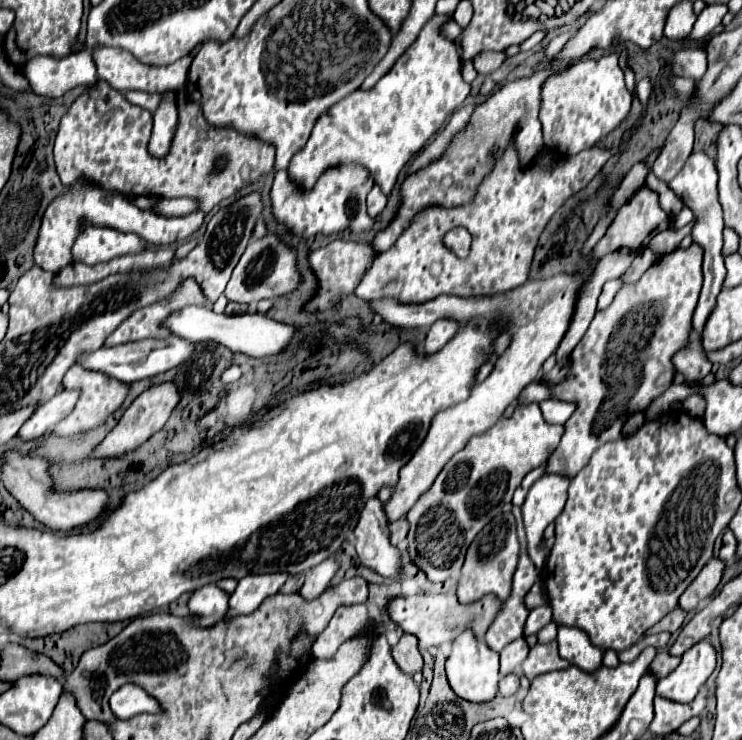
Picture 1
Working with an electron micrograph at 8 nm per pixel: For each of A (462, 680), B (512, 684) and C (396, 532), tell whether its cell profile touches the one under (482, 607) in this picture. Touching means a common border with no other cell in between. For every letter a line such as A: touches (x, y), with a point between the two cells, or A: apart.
A: touches (463, 631)
B: apart
C: apart

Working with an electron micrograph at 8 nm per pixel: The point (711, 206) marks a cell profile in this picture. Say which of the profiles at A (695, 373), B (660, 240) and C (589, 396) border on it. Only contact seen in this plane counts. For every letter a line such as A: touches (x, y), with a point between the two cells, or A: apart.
A: touches (696, 330)
B: touches (693, 226)
C: touches (702, 280)

